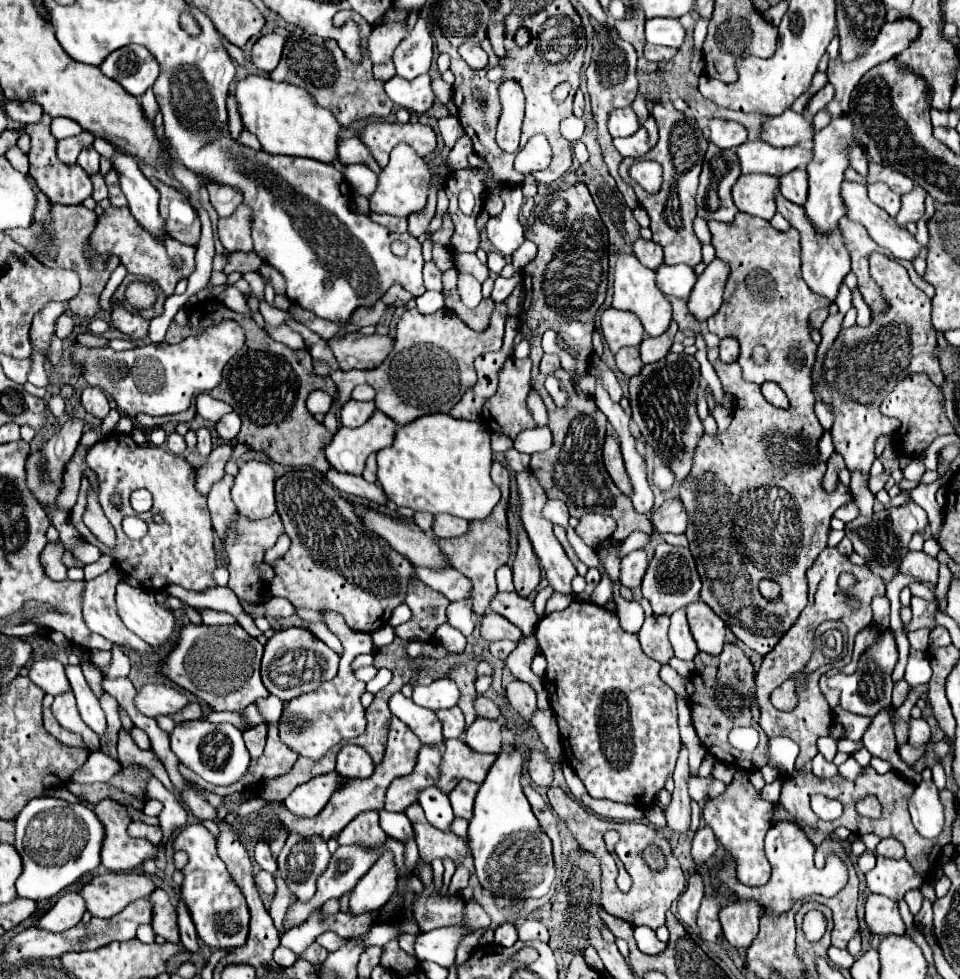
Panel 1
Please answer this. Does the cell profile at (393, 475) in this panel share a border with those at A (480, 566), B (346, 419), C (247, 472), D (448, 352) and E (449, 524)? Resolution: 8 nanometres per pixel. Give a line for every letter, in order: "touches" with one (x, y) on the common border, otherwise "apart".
A: touches (499, 499)
B: apart
C: apart
D: touches (422, 416)
E: touches (452, 514)

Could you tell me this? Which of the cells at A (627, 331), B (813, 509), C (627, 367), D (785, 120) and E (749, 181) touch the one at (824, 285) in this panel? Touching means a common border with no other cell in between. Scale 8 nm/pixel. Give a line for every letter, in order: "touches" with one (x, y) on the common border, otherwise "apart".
A: apart
B: touches (801, 269)
C: apart
D: apart
E: touches (776, 201)

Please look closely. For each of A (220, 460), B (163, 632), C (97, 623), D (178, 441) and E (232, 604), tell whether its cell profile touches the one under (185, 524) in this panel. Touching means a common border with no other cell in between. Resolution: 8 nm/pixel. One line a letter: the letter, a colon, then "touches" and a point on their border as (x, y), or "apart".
A: touches (195, 485)
B: touches (147, 589)
C: touches (119, 570)
D: touches (172, 452)
E: touches (188, 588)

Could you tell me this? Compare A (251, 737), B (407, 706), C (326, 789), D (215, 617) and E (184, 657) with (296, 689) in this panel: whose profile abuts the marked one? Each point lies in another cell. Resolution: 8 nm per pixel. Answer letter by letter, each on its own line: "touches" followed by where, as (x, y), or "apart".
A: apart
B: apart
C: apart
D: apart
E: touches (260, 672)

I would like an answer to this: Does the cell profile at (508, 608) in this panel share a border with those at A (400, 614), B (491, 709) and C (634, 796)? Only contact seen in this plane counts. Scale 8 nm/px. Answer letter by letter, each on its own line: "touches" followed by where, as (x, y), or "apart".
A: apart
B: apart
C: touches (537, 623)

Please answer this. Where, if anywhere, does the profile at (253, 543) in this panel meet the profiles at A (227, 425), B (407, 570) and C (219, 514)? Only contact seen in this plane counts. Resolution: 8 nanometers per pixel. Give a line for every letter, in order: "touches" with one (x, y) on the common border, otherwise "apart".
A: apart
B: touches (280, 521)
C: touches (230, 528)

